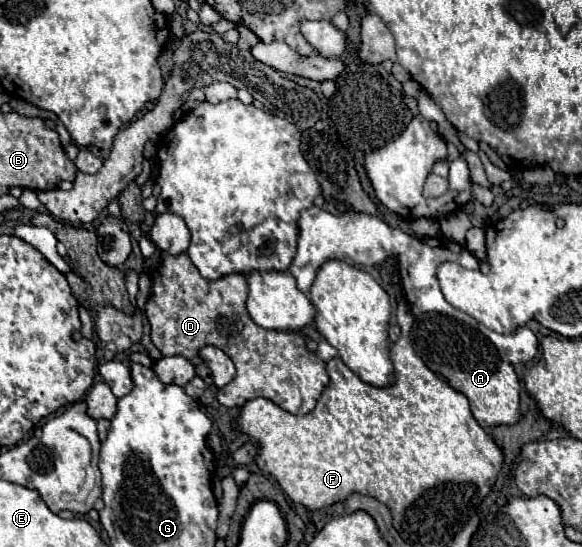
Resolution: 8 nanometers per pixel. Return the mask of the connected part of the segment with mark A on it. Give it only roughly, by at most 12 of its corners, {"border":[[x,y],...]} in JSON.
{"border":[[416,316],[410,338],[480,426],[518,422],[518,376],[478,328]]}

